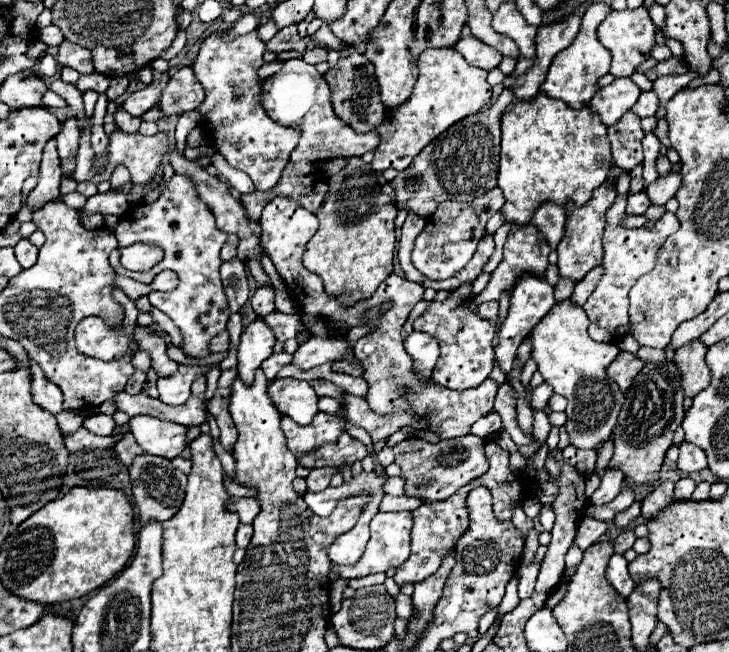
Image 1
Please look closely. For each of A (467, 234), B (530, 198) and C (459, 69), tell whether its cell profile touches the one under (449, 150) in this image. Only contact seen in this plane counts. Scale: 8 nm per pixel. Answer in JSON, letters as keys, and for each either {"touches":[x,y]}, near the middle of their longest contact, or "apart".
{"A":{"touches":[459,201]},"B":{"touches":[500,140]},"C":{"touches":[440,134]}}

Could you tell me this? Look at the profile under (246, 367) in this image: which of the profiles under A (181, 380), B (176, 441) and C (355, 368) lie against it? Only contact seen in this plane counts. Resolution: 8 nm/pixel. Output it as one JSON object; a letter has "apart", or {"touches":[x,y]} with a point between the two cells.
{"A":"apart","B":"apart","C":"apart"}

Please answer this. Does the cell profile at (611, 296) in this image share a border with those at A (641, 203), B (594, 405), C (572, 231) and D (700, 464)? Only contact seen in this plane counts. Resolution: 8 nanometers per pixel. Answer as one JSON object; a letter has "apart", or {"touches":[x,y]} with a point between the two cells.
{"A":{"touches":[625,206]},"B":{"touches":[588,332]},"C":{"touches":[604,228]},"D":"apart"}

